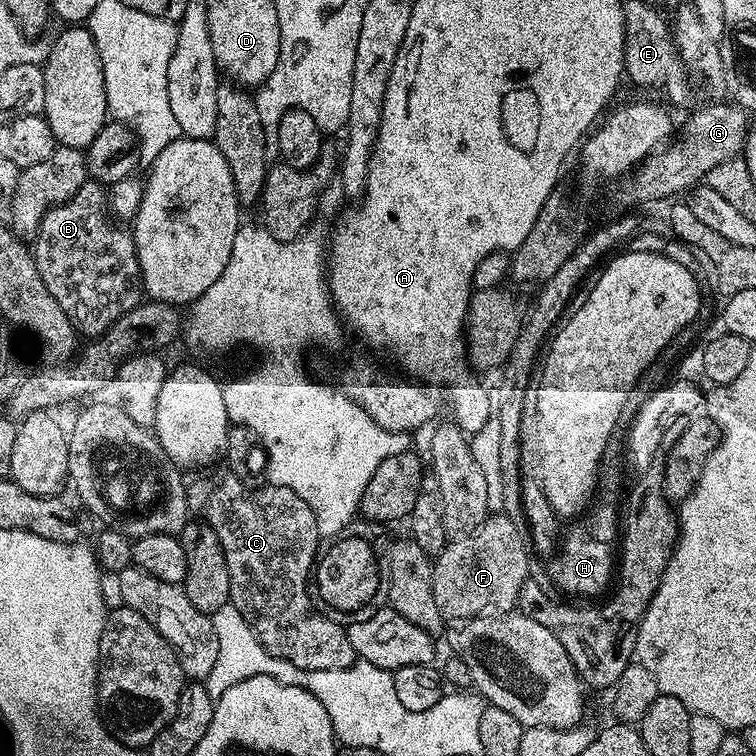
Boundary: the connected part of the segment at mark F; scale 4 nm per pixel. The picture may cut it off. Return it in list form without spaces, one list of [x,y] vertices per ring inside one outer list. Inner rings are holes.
[[[503,514],[489,515],[487,520],[482,522],[482,526],[478,526],[473,532],[468,532],[464,536],[458,536],[449,539],[445,544],[444,549],[440,551],[439,556],[435,557],[433,563],[433,592],[434,599],[438,604],[438,610],[441,614],[452,622],[463,622],[465,620],[473,620],[479,616],[502,616],[506,612],[511,612],[519,605],[520,591],[524,584],[529,583],[530,576],[528,576],[528,556],[530,557],[530,544],[526,539],[525,533],[518,526],[514,526],[514,522],[510,522],[510,518]]]

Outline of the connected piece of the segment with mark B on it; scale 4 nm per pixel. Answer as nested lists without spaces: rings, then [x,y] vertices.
[[[91,178],[85,179],[78,194],[71,196],[65,204],[52,205],[52,209],[42,218],[34,237],[34,255],[38,274],[42,274],[42,282],[46,282],[58,306],[62,306],[77,329],[83,335],[85,332],[88,338],[103,336],[112,324],[141,303],[142,281],[136,243],[131,231],[110,215],[105,185],[97,184]]]

